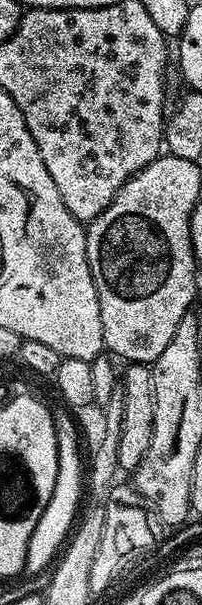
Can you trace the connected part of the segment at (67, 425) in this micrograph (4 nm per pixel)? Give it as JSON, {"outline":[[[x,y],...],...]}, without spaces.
{"outline":[[[61,409],[53,411],[54,430],[58,433],[56,488],[52,492],[52,500],[48,500],[48,508],[44,508],[44,516],[40,516],[30,537],[24,567],[25,573],[30,576],[43,573],[59,557],[60,551],[67,545],[68,539],[75,529],[76,519],[80,514],[78,505],[81,504],[82,498],[84,502],[84,468],[82,470],[82,458],[78,455],[78,430],[74,427],[73,416],[70,415],[73,413],[69,409]]]}

